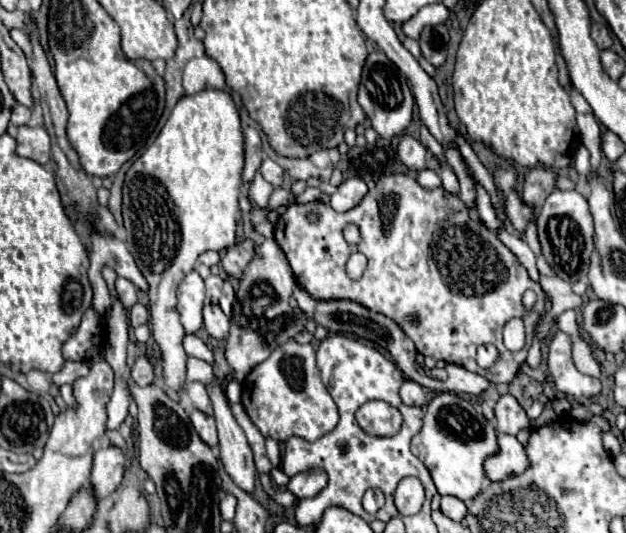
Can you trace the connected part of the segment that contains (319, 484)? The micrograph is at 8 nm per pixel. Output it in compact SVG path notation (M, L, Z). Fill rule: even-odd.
M309 470L289 478L287 490L293 492L299 500L313 498L327 486L327 472L325 470Z

